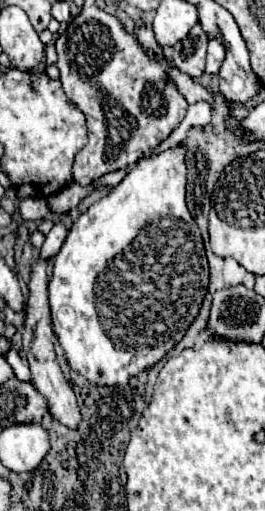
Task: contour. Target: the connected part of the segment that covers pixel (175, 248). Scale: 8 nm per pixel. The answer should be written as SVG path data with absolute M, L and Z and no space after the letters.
M172 147L160 155L154 157L144 157L142 161L138 161L128 175L106 195L102 197L98 203L94 203L84 215L80 215L70 231L68 237L62 245L62 249L58 251L58 255L52 261L52 279L48 283L48 297L50 297L50 309L52 309L52 329L58 337L58 343L64 351L64 357L70 365L70 369L78 371L86 381L90 381L92 385L126 385L132 377L136 377L140 371L154 367L188 331L188 327L192 325L192 321L196 319L204 295L208 291L208 261L206 261L206 253L204 253L204 243L202 243L202 235L200 229L196 225L196 221L192 219L188 207L186 207L186 165L184 165L184 155L186 149L184 147Z

